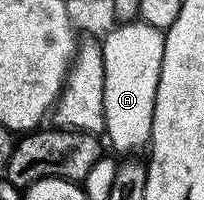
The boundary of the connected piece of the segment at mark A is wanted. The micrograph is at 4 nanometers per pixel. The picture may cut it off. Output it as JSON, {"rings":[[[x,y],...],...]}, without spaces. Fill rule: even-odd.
{"rings":[[[141,20],[123,21],[121,24],[115,25],[114,28],[101,39],[102,47],[102,63],[104,64],[104,120],[106,128],[105,137],[110,137],[110,142],[122,154],[130,154],[133,150],[145,151],[150,145],[150,133],[152,132],[152,116],[154,115],[154,105],[156,104],[156,88],[160,84],[160,68],[164,60],[164,44],[166,36],[163,31],[152,28],[146,22]]]}

